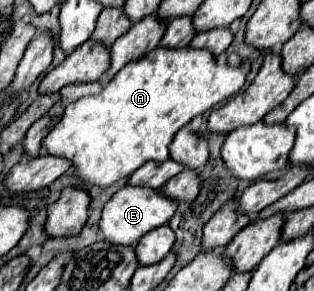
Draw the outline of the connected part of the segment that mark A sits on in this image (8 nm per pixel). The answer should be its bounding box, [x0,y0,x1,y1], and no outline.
[41,46,249,188]

